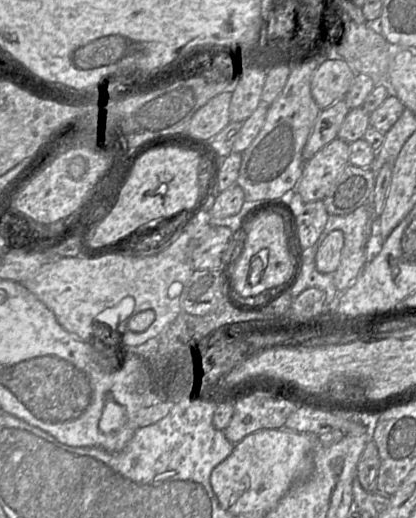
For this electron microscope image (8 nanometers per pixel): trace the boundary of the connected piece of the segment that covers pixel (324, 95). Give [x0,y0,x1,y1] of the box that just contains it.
[311,59,362,110]

